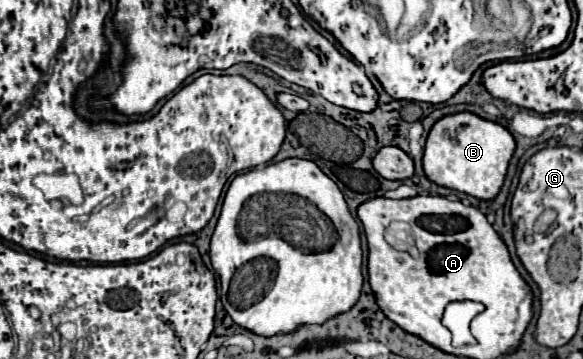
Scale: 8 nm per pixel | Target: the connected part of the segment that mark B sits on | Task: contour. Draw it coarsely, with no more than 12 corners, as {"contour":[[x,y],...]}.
{"contour":[[474,113],[426,139],[424,173],[482,201],[504,185],[514,137]]}

